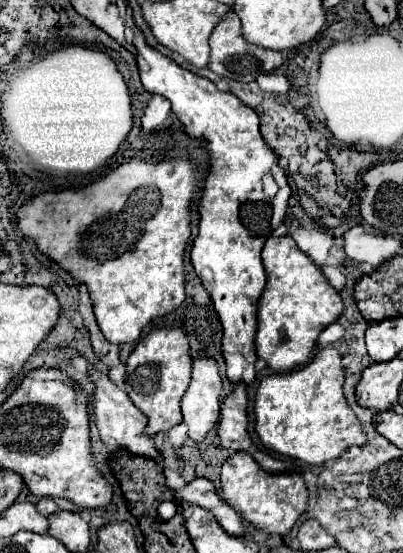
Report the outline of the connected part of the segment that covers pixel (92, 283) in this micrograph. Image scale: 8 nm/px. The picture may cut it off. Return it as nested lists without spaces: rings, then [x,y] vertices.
[[[139,158],[123,162],[107,176],[79,188],[77,192],[45,192],[17,212],[17,226],[35,240],[39,250],[65,268],[75,280],[87,284],[97,324],[113,344],[135,342],[141,330],[159,316],[165,316],[185,300],[183,254],[191,236],[191,200],[201,180],[193,160],[171,158],[149,164]]]

